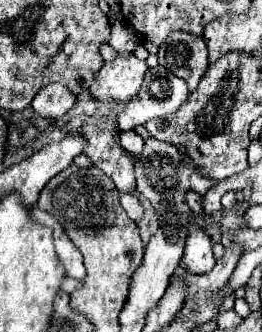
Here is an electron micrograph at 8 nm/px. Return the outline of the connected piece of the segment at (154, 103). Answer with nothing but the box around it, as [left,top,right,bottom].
[120,67,190,131]

